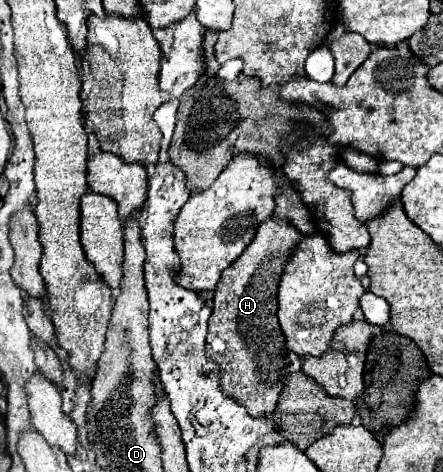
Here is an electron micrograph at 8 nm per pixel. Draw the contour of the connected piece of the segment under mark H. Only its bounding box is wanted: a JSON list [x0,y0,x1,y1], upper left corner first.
[206,218,304,418]

